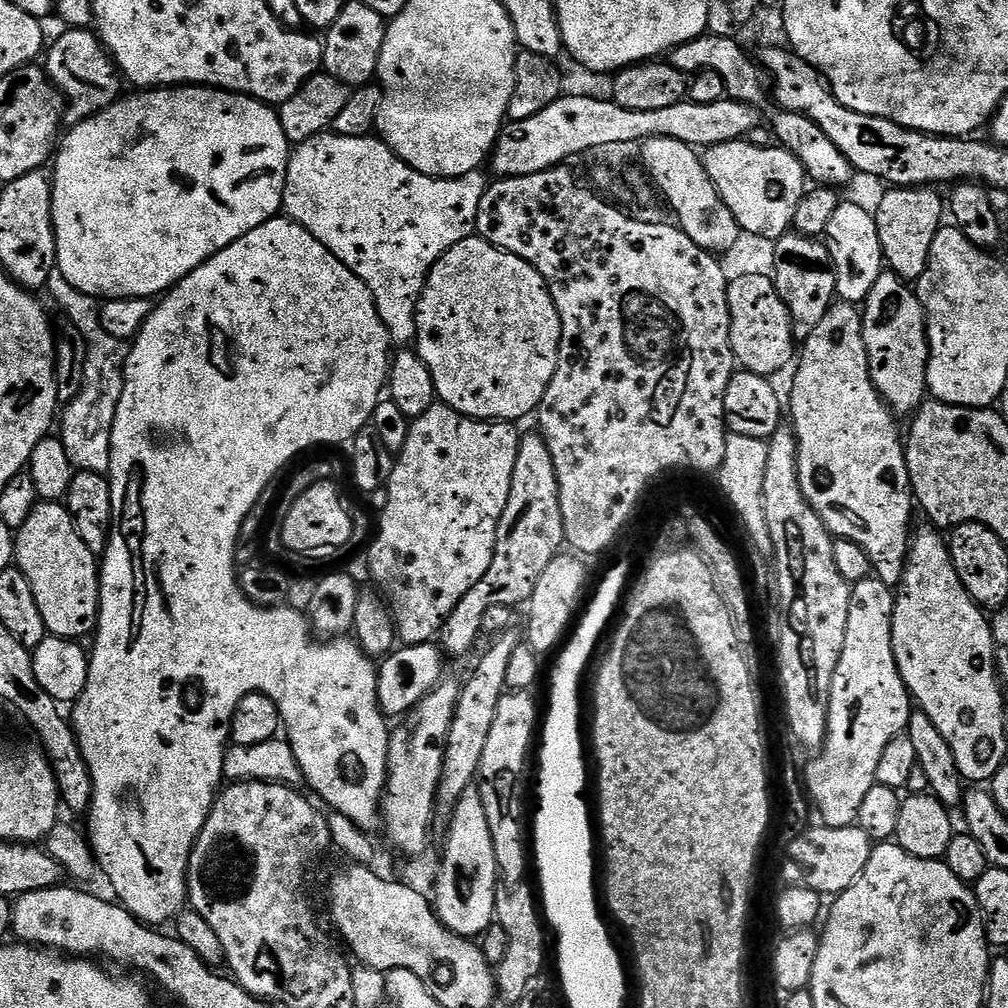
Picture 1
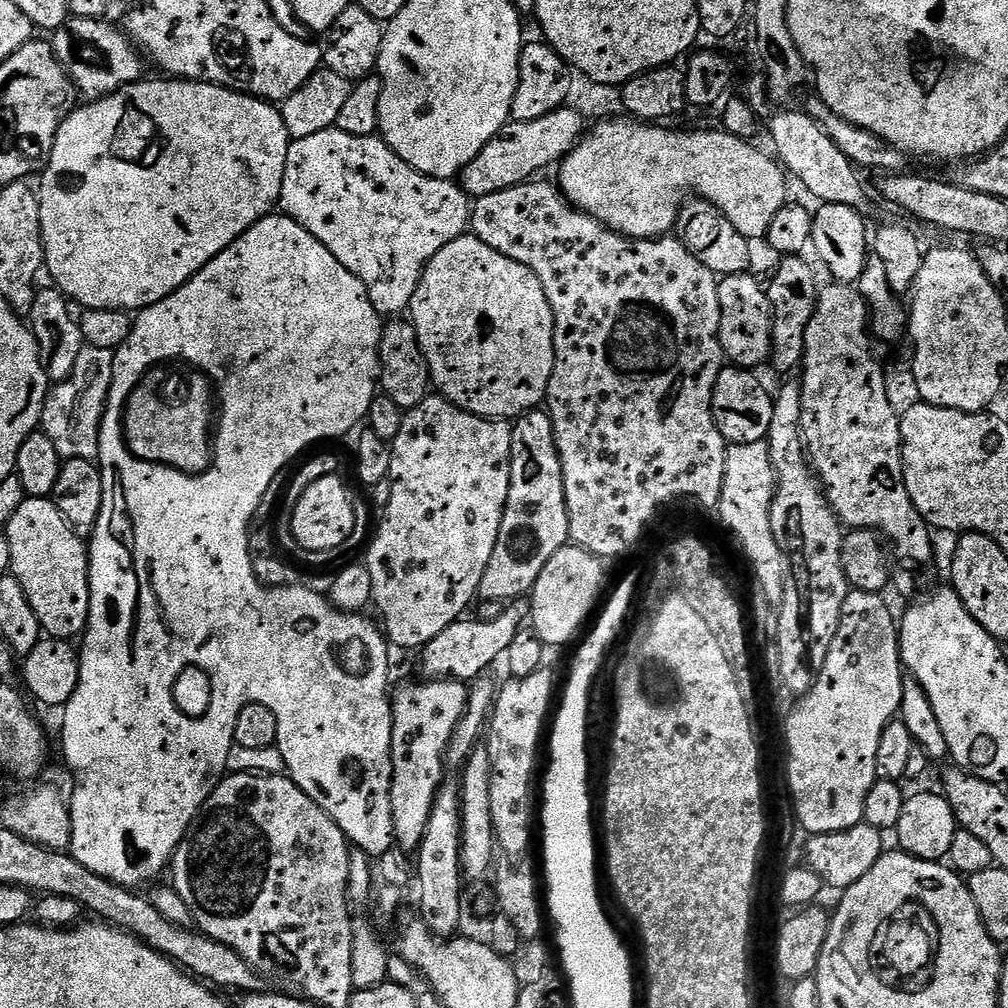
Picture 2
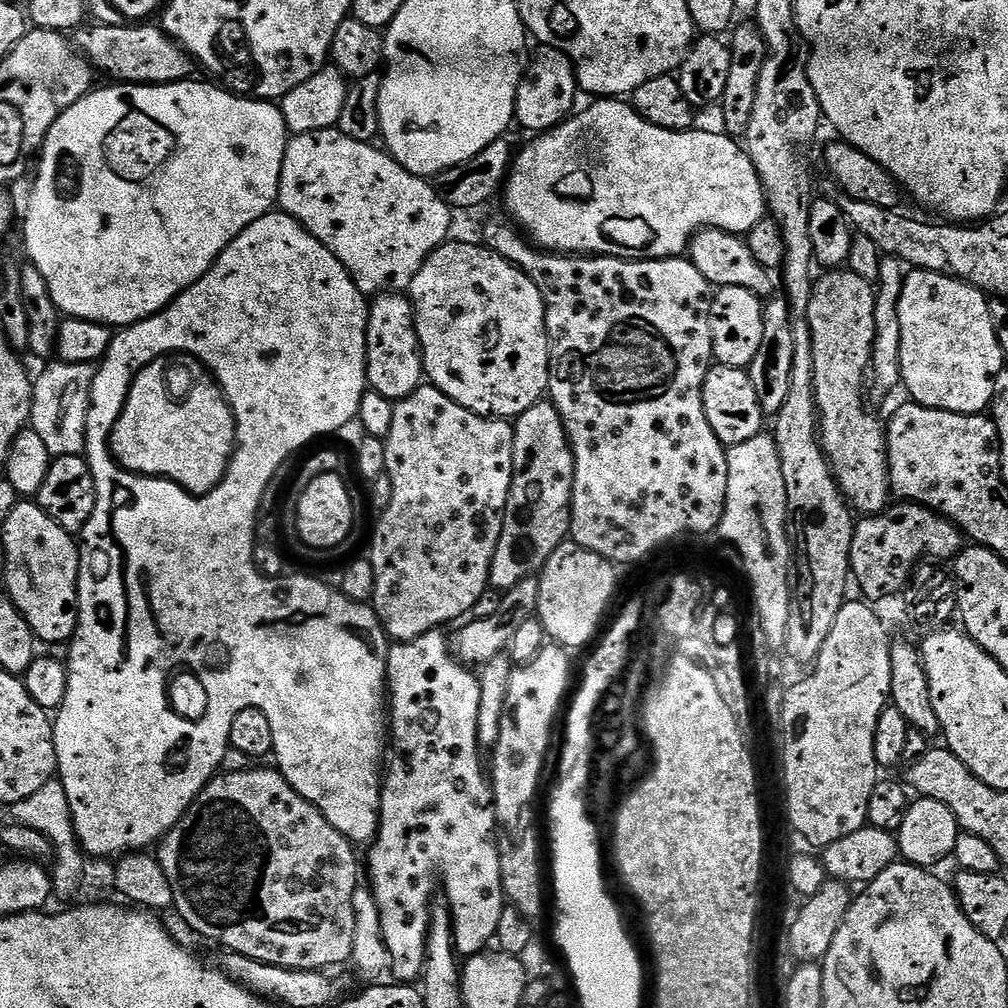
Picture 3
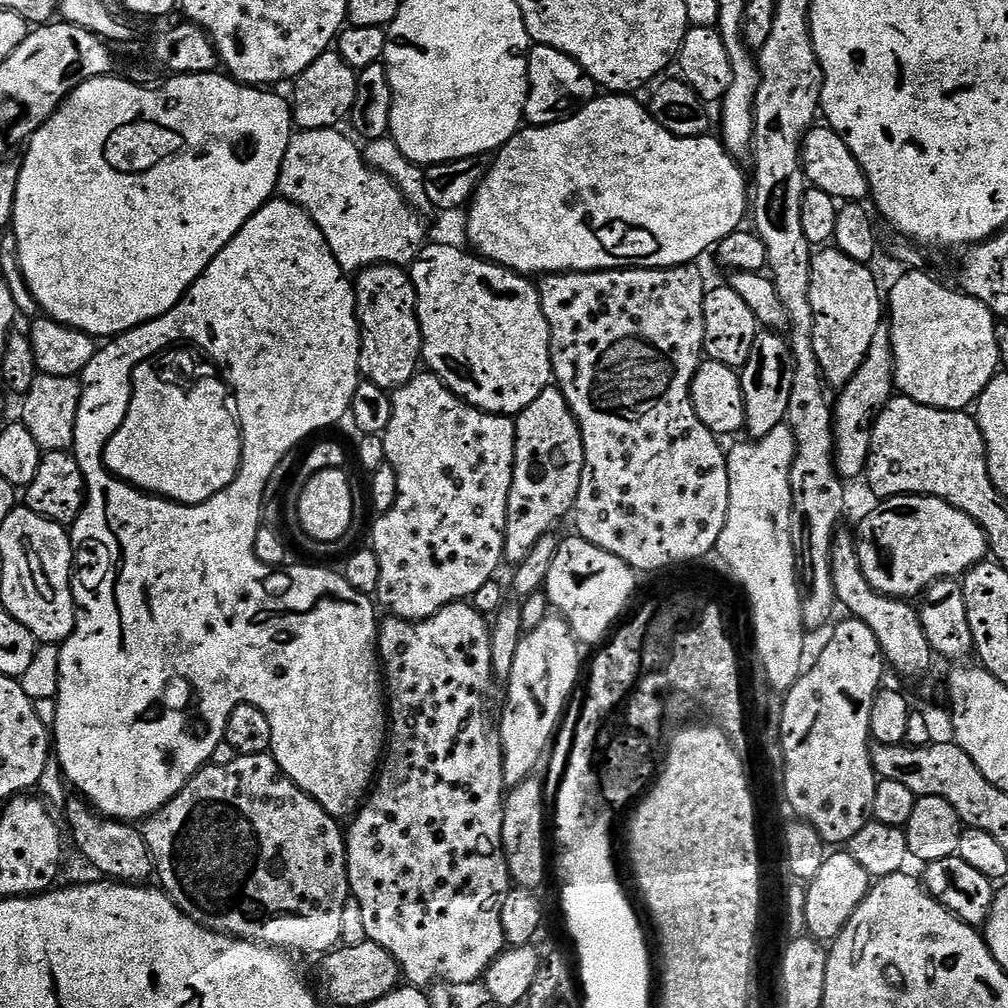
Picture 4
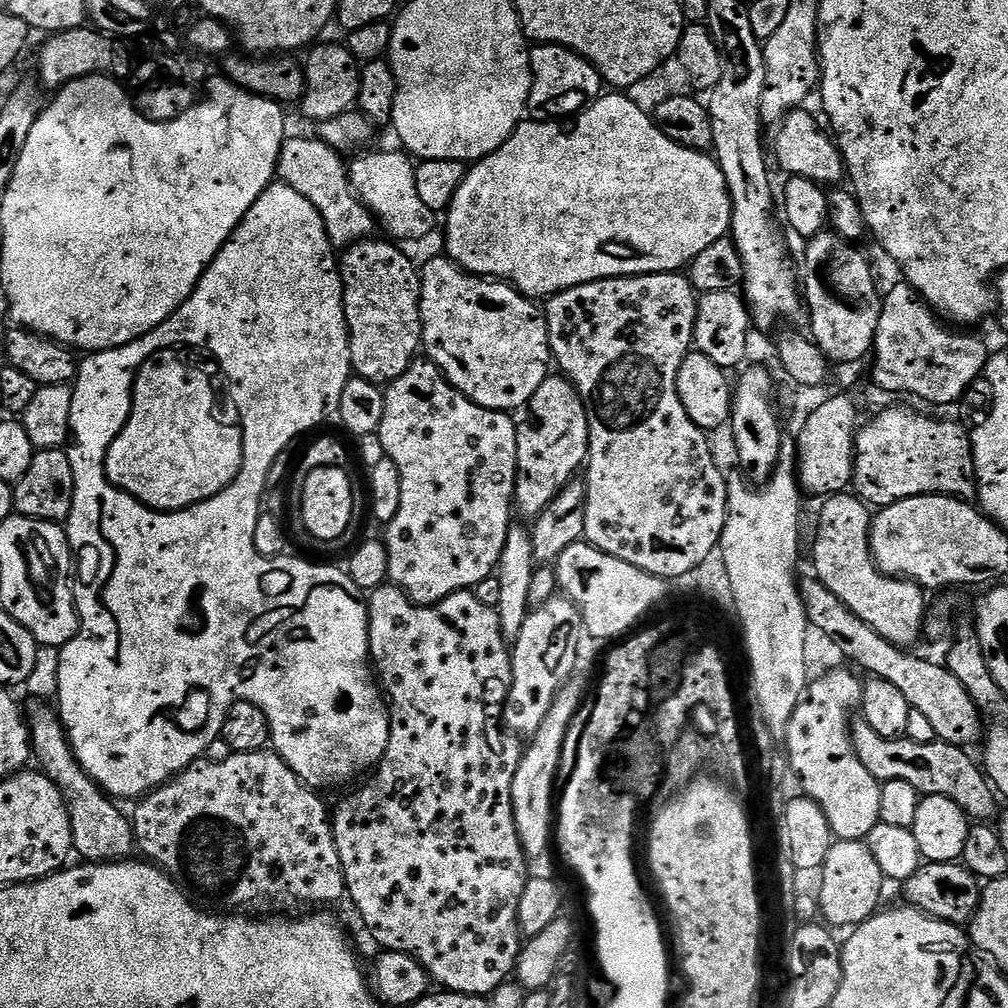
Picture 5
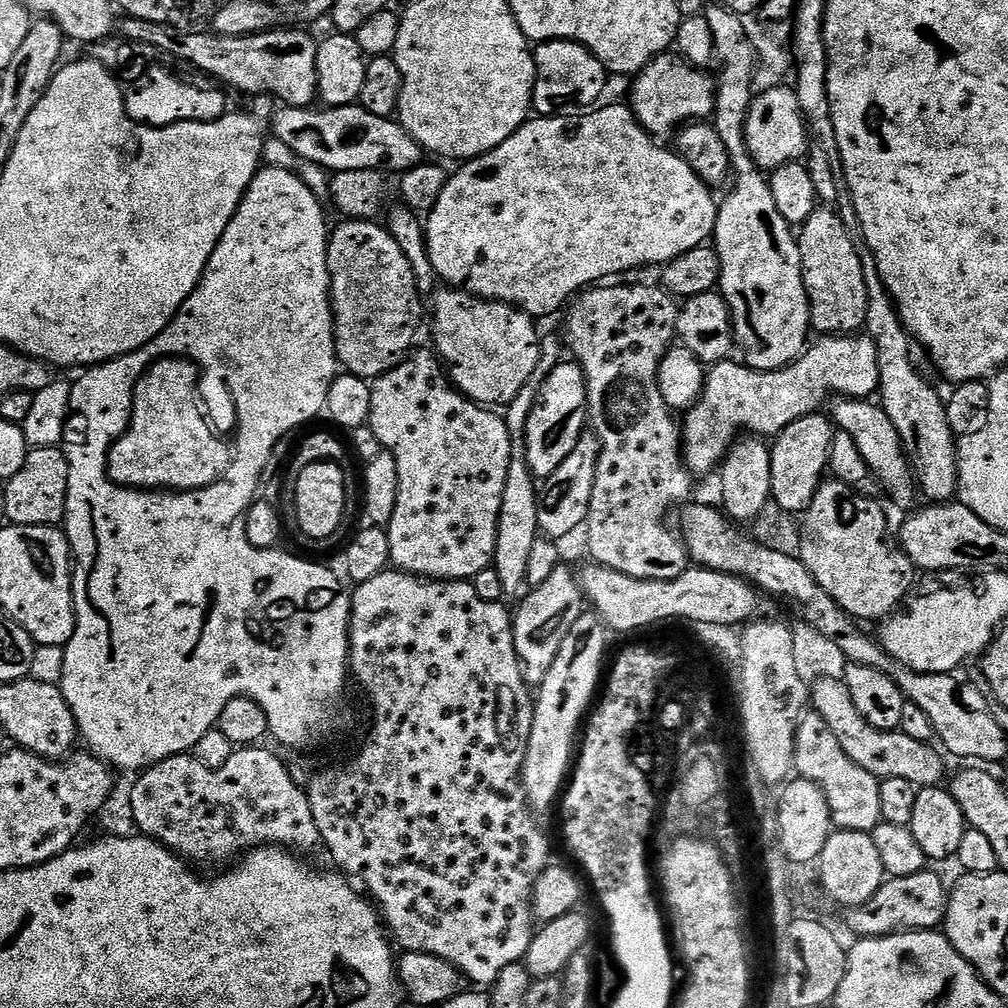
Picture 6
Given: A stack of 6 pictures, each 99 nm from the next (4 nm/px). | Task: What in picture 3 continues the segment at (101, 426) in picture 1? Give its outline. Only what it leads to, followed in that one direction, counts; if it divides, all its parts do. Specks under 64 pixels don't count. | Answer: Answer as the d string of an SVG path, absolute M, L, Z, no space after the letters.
M49 363L49 368L35 377L32 386L30 426L46 442L46 450L58 456L84 456L86 418L90 414L90 390L94 386L96 364Z

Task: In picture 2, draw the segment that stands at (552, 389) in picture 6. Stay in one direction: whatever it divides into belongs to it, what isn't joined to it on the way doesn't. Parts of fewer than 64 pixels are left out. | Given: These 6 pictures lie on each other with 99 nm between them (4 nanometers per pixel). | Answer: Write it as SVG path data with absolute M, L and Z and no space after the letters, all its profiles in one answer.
M544 410L526 412L515 417L512 424L508 501L490 566L486 566L486 574L482 574L479 599L511 602L527 597L538 582L542 568L569 540L562 462L556 449L552 419Z

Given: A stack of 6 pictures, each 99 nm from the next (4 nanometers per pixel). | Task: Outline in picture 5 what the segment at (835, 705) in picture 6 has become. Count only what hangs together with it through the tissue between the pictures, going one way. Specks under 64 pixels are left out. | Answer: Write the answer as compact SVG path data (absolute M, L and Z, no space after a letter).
M862 718L851 721L850 731L852 745L856 756L870 770L870 774L878 781L897 780L898 782L910 782L914 790L920 792L921 797L941 796L958 802L958 806L973 821L988 822L997 815L997 797L990 787L990 781L982 771L981 765L976 764L967 756L965 749L958 744L945 744L942 740L934 742L914 742L907 738L899 740L887 740L882 738Z

